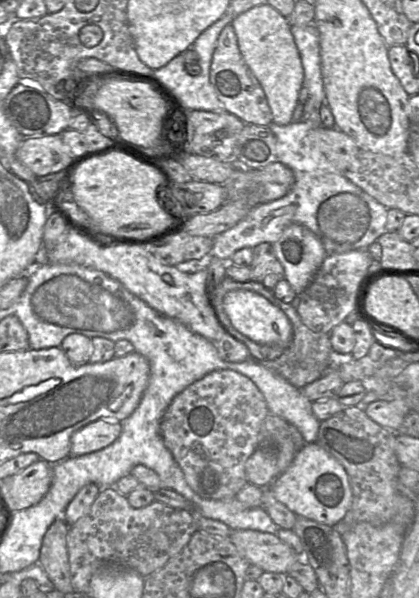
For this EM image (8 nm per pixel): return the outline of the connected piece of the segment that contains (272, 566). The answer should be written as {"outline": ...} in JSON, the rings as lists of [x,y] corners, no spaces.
{"outline":[[[233,530],[229,539],[250,564],[258,566],[264,572],[287,575],[291,566],[299,560],[295,551],[276,534],[256,530]]]}

